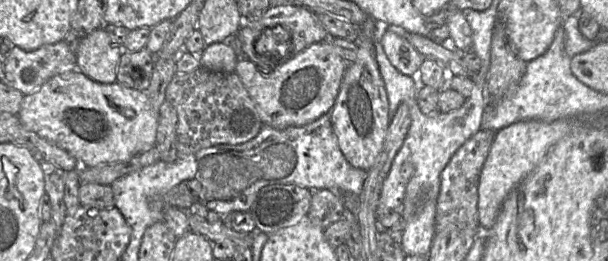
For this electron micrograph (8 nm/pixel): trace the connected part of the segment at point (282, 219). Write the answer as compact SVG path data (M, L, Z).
M297 185L266 186L258 193L249 213L256 229L272 234L307 215L311 197L311 190Z

